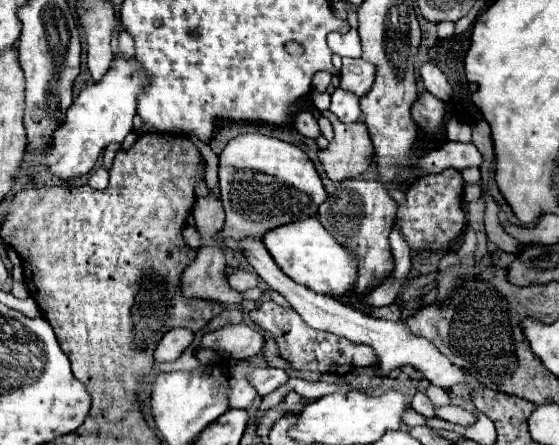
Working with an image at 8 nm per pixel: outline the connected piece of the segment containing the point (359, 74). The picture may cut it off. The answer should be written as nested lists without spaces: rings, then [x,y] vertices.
[[[342,58],[338,88],[362,98],[368,94],[372,84],[374,84],[374,66],[370,62],[364,62],[362,58]]]

